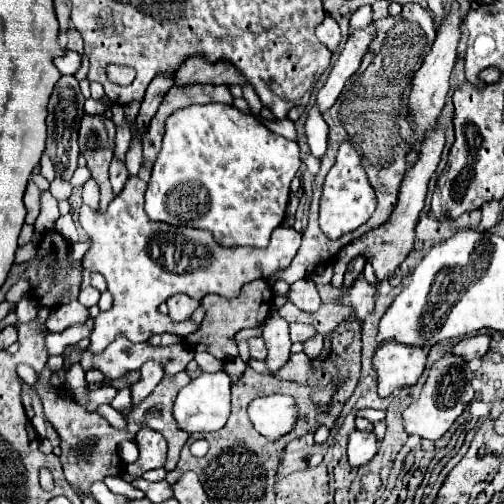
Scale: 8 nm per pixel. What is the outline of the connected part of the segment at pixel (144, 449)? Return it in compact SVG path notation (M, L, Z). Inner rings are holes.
M141 427L135 435L135 441L139 447L139 459L125 467L125 471L121 475L125 481L139 479L145 471L163 467L165 459L167 459L167 443L161 433L157 433L149 427Z

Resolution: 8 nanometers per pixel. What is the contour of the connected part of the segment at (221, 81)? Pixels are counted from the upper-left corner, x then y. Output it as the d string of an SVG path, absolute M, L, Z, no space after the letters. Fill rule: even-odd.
M203 57L189 59L173 77L177 87L195 85L195 83L213 83L213 85L245 85L245 77L227 61L207 63Z

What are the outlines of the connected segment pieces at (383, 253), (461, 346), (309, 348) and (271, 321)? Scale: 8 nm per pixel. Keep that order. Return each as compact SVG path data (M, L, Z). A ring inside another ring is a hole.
M435 129L435 131L431 131L431 133L427 135L425 145L423 145L421 155L419 155L419 161L407 171L407 175L405 175L405 179L403 179L403 183L401 183L399 199L397 199L397 205L395 205L391 217L389 217L383 225L379 225L379 227L367 231L363 237L351 241L349 245L345 245L345 247L337 253L335 263L333 263L333 269L335 269L335 275L333 275L333 281L331 281L333 287L341 287L341 283L343 283L343 273L345 273L347 263L349 263L353 257L359 257L359 255L363 255L363 257L373 265L377 283L387 281L387 279L391 279L391 277L395 275L397 267L399 267L399 265L407 259L407 255L413 251L413 235L415 235L417 217L419 217L419 213L421 213L421 209L423 209L423 201L425 201L425 195L427 195L427 183L429 183L431 175L435 173L435 169L437 169L437 165L439 165L443 145L445 145L445 135L443 135L441 129Z
M475 335L475 337L467 337L461 343L457 343L453 347L455 355L463 355L465 361L473 361L477 357L483 357L489 349L489 337L487 335Z
M316 334L304 342L304 353L311 359L316 359L323 349L324 337Z
M273 311L267 317L267 323L263 323L263 337L267 347L265 365L267 365L267 371L271 373L271 371L277 371L281 365L285 365L289 359L289 349L291 349L289 323L281 319L277 311Z

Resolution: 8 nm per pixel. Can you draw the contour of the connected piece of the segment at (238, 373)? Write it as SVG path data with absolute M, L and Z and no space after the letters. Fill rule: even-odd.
M235 357L235 359L229 359L225 361L223 365L223 371L231 377L231 383L237 383L241 377L243 377L243 371L247 369L247 363L241 359L241 357Z

